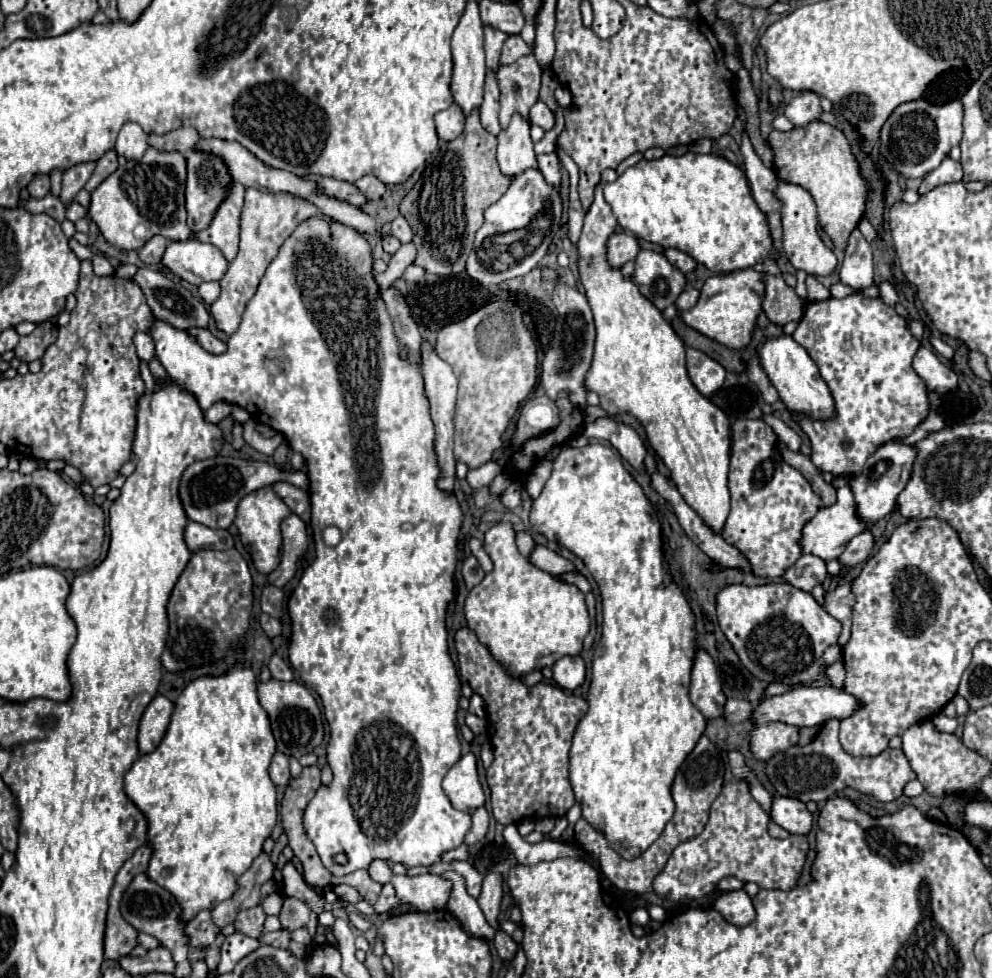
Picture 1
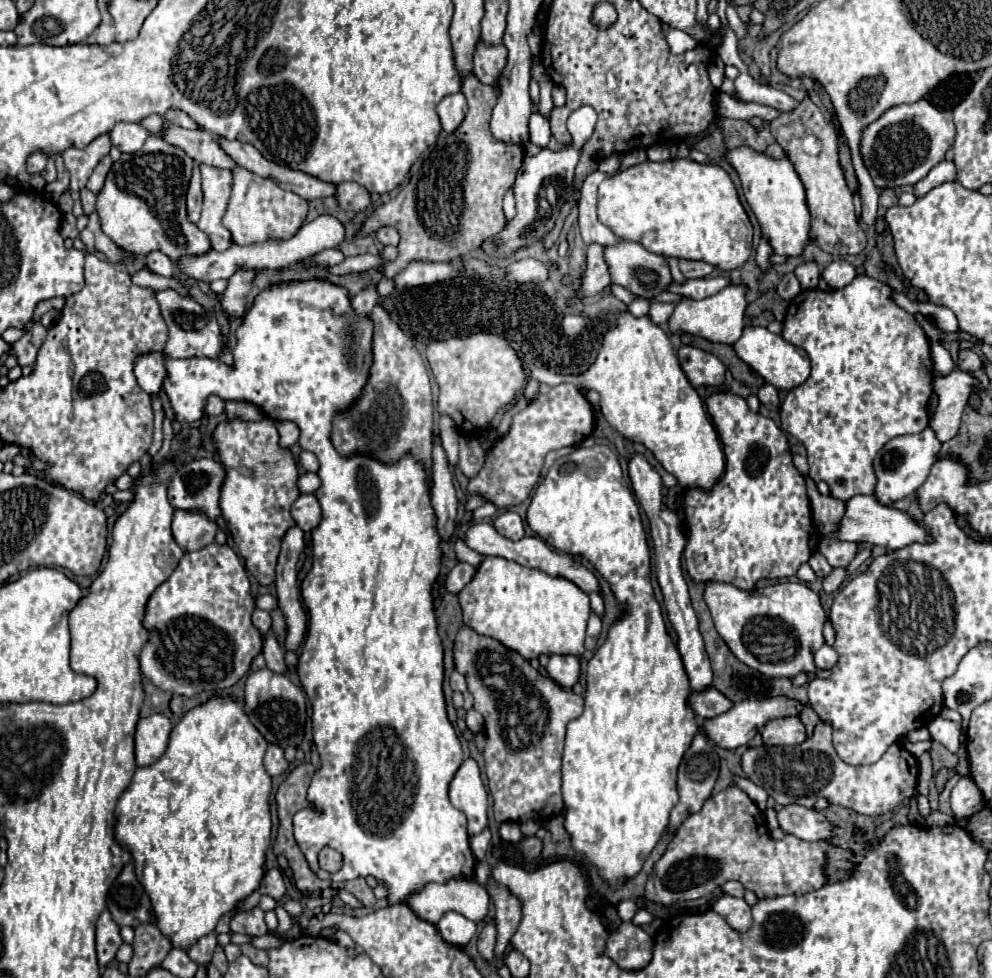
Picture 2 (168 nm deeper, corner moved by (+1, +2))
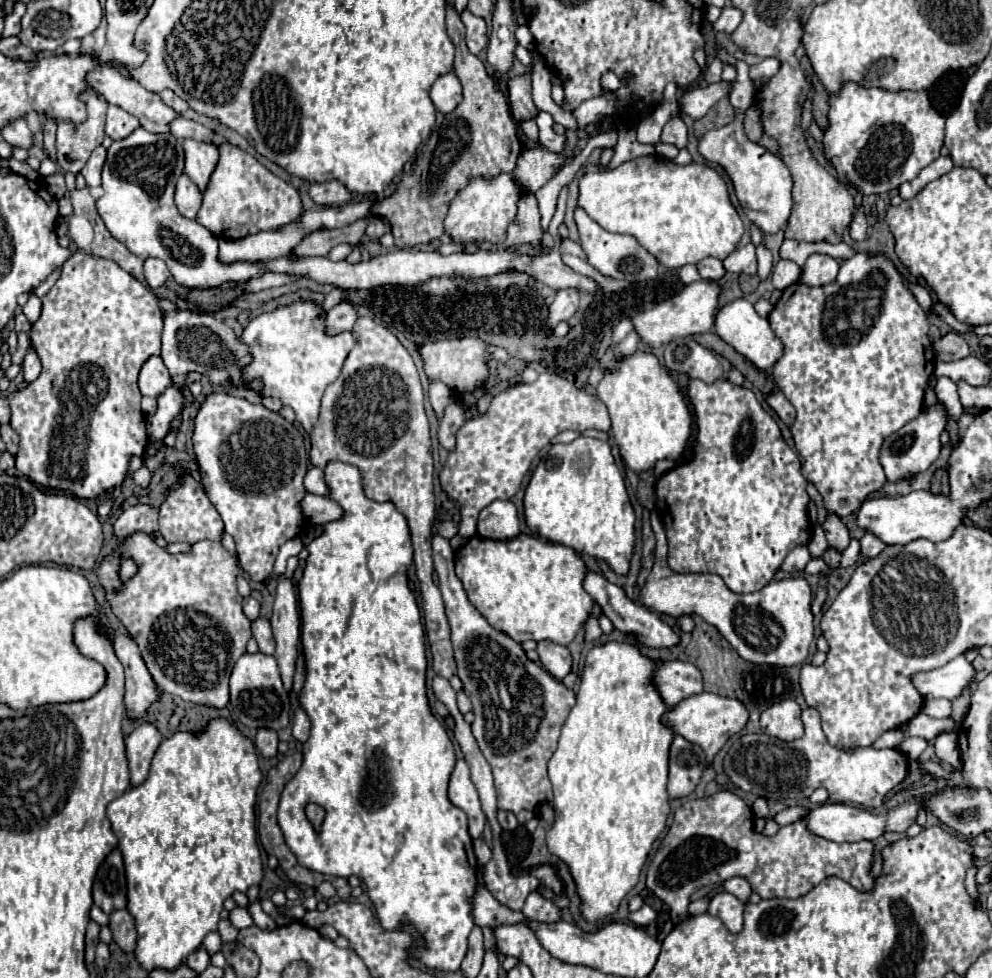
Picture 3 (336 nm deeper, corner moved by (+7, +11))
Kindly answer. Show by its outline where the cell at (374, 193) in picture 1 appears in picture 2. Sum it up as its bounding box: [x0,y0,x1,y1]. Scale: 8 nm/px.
[336,182,372,212]

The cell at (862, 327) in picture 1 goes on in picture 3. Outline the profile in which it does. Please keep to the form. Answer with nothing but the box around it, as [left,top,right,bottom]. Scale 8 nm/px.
[768,251,936,517]

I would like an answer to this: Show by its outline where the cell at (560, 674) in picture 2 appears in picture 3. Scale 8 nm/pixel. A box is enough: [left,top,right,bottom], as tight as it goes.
[538,641,572,679]

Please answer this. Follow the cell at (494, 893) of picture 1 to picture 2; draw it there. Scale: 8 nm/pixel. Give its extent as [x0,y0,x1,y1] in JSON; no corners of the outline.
[478,918,498,960]

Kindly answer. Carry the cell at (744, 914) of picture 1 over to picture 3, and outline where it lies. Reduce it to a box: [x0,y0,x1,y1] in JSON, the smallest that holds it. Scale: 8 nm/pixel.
[708,891,744,933]

